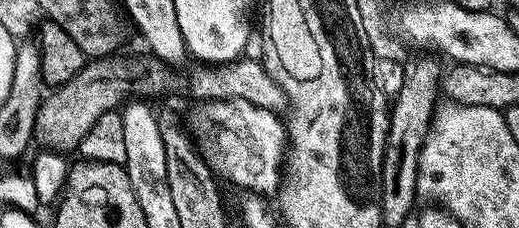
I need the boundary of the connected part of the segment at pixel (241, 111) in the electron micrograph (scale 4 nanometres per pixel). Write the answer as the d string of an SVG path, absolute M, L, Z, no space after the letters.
M245 99L213 101L210 102L209 109L211 109L211 125L215 128L215 149L219 152L219 161L223 164L228 179L233 184L247 189L243 191L251 195L278 194L285 177L285 158L289 153L287 127L280 114L270 113L261 107L253 107L253 103L245 103Z

